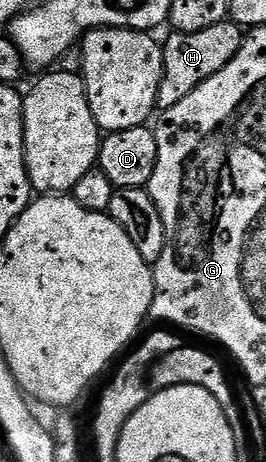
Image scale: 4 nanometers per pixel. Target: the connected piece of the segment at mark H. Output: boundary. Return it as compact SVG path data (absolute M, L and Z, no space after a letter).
M231 22L211 25L211 29L199 29L199 33L170 34L169 40L163 43L163 77L159 81L156 110L158 112L171 109L171 105L179 105L187 93L195 93L203 81L207 81L219 69L223 69L239 53L243 38L242 28Z

